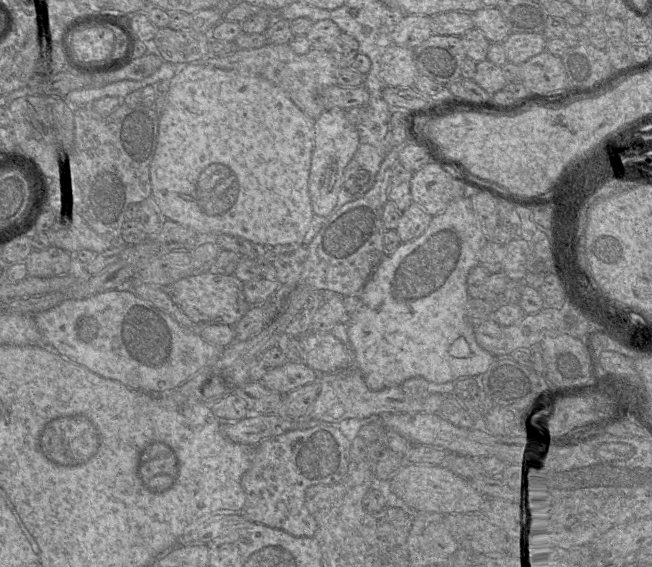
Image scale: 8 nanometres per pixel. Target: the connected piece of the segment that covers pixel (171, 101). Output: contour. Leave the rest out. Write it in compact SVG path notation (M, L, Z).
M204 63L180 66L169 81L167 104L158 117L157 143L150 163L151 196L165 219L177 222L198 234L228 234L265 247L305 243L314 215L308 186L315 137L314 121L282 89L262 77L215 68Z

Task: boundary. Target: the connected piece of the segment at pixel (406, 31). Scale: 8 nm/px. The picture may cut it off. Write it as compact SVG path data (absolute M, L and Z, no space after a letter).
M405 15L393 31L393 44L413 49L431 36L429 15Z

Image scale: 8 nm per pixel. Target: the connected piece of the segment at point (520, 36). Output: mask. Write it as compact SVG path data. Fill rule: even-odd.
M510 33L502 44L508 62L522 65L545 51L546 43L547 40L542 33Z

